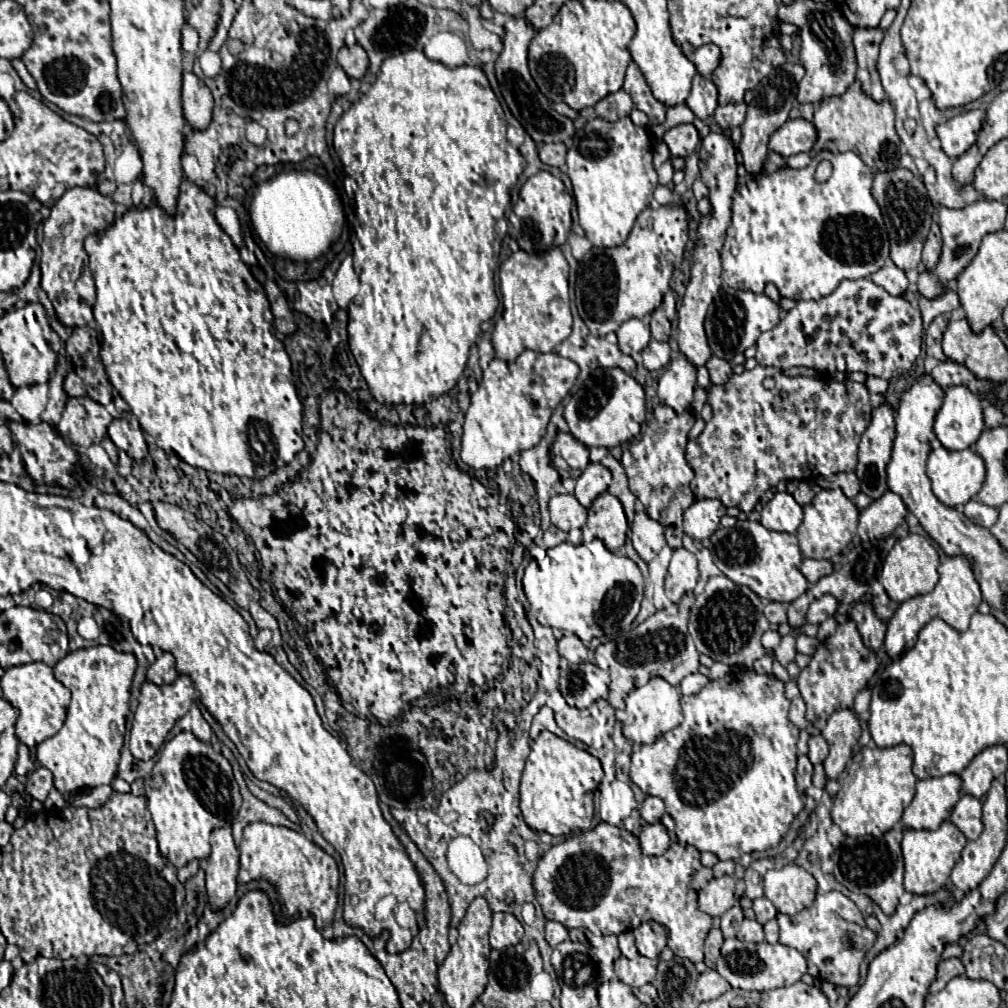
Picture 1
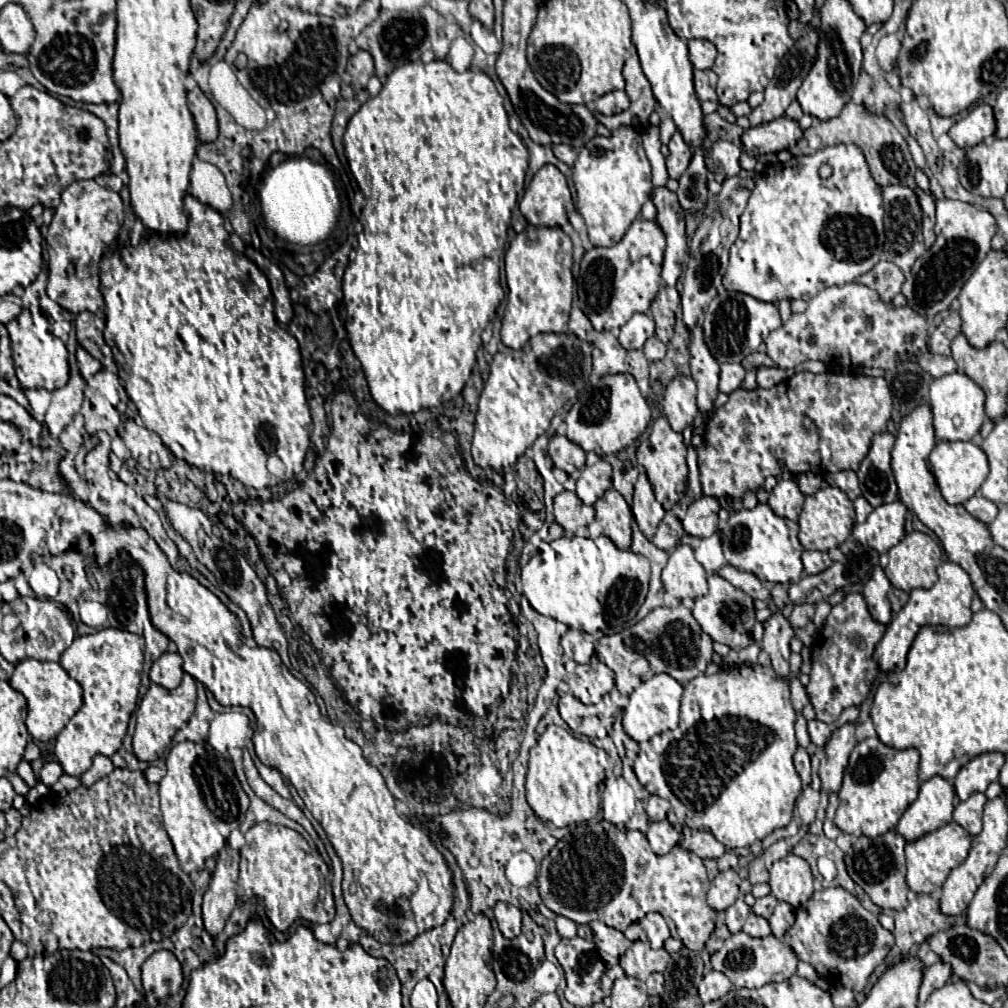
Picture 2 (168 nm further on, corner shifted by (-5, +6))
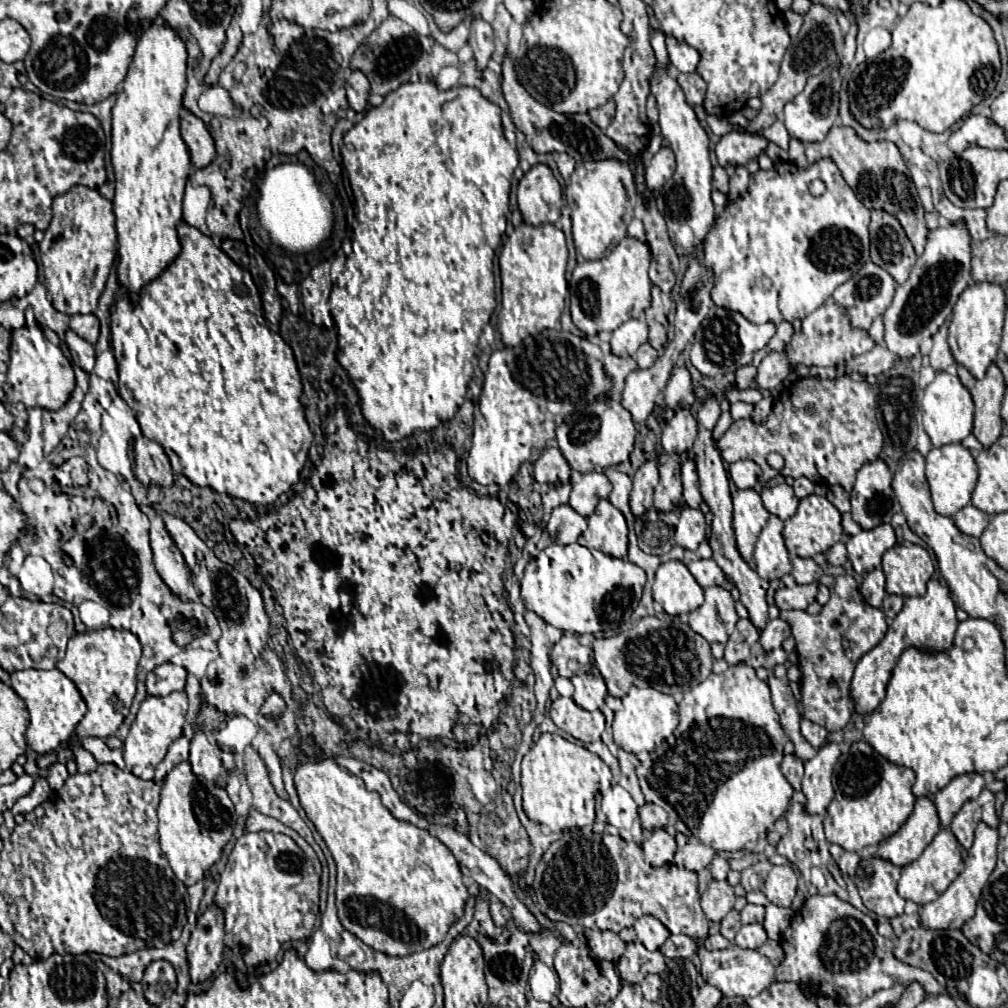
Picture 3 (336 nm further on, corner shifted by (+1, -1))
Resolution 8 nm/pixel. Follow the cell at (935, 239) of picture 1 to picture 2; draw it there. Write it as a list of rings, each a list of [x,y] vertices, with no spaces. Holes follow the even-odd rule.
[[[853,102],[845,104],[845,108],[841,110],[841,114],[837,118],[831,118],[827,122],[815,120],[811,124],[809,130],[803,132],[803,138],[799,140],[799,144],[795,144],[795,148],[791,148],[791,154],[801,156],[801,154],[813,154],[825,146],[835,146],[835,144],[855,144],[857,148],[861,148],[861,154],[865,156],[871,176],[877,180],[879,186],[889,186],[889,184],[905,184],[909,188],[913,188],[913,192],[917,192],[917,200],[921,204],[921,212],[925,216],[923,220],[923,240],[925,246],[929,248],[935,240],[935,232],[933,232],[933,224],[935,224],[935,202],[929,194],[925,194],[917,184],[915,184],[915,162],[911,158],[909,146],[903,140],[901,132],[893,126],[893,122],[885,116],[873,116],[865,110],[865,106],[857,106]]]

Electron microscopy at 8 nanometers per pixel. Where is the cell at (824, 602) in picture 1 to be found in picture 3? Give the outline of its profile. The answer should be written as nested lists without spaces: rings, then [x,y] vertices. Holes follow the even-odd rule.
[[[771,619],[769,625],[767,625],[767,629],[761,633],[759,643],[761,643],[763,649],[771,651],[771,649],[775,649],[775,647],[781,647],[781,643],[783,643],[789,635],[791,635],[791,625],[789,625],[787,621],[783,621],[783,619]]]

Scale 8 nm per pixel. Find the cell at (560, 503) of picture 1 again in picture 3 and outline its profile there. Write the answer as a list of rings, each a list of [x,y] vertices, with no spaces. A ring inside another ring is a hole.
[[[559,505],[553,509],[547,523],[547,531],[559,545],[575,543],[577,537],[587,529],[587,519],[581,517],[571,505]]]

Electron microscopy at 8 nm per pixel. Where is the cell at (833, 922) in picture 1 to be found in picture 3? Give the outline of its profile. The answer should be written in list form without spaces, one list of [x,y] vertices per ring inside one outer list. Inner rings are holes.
[[[811,895],[805,899],[803,907],[787,927],[781,947],[785,951],[785,959],[777,967],[779,981],[807,983],[845,1005],[859,1005],[879,989],[889,989],[895,983],[909,985],[913,981],[923,983],[925,991],[931,995],[949,991],[959,997],[955,989],[941,985],[929,971],[899,961],[893,955],[893,941],[877,933],[875,921],[847,901],[841,901],[837,895]]]

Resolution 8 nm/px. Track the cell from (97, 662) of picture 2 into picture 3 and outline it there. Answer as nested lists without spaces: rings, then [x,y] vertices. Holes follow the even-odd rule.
[[[105,627],[99,631],[75,635],[69,639],[65,657],[57,663],[57,669],[65,673],[79,689],[81,697],[87,703],[87,713],[75,727],[75,737],[111,737],[125,715],[129,713],[131,701],[135,697],[137,683],[137,663],[141,657],[139,639],[129,631],[117,631],[113,627]]]

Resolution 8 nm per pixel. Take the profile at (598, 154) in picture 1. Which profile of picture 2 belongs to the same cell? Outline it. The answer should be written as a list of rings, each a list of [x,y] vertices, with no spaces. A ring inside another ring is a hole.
[[[617,128],[609,138],[595,136],[581,148],[573,166],[579,212],[585,218],[593,246],[613,246],[627,232],[651,194],[651,164],[645,156],[641,134],[635,128]]]

